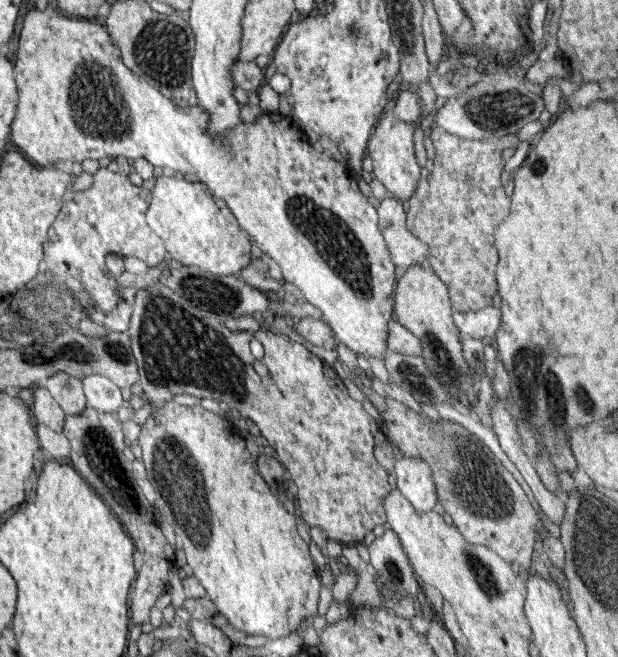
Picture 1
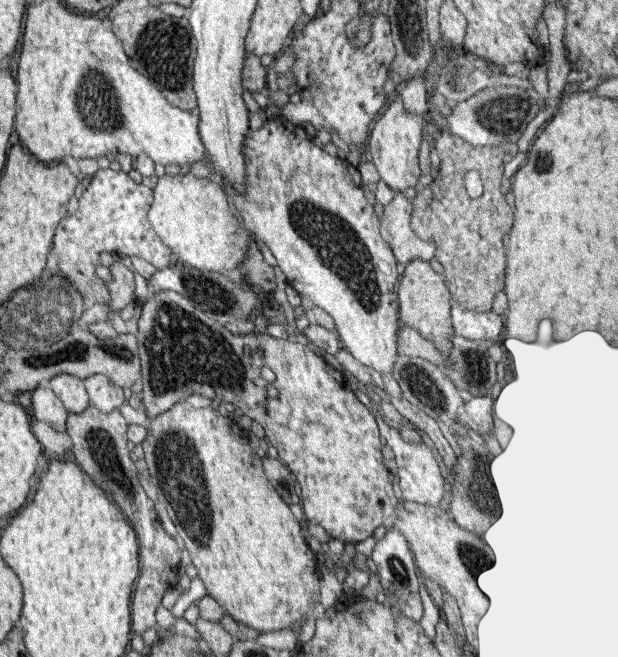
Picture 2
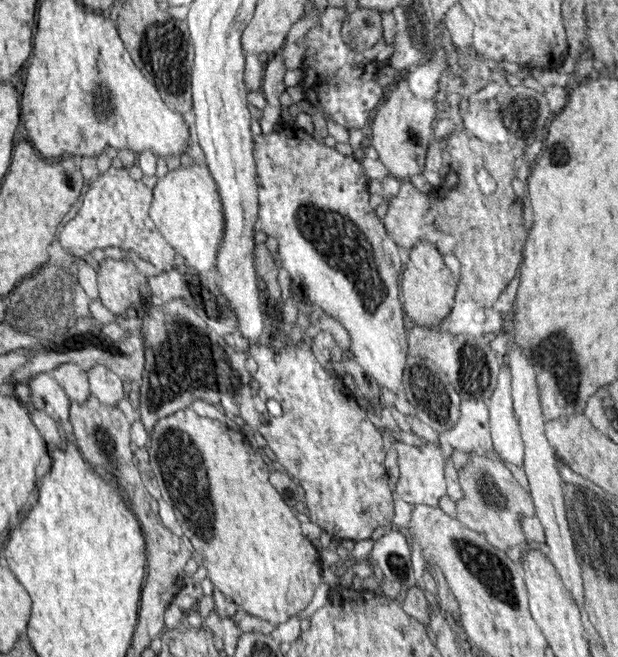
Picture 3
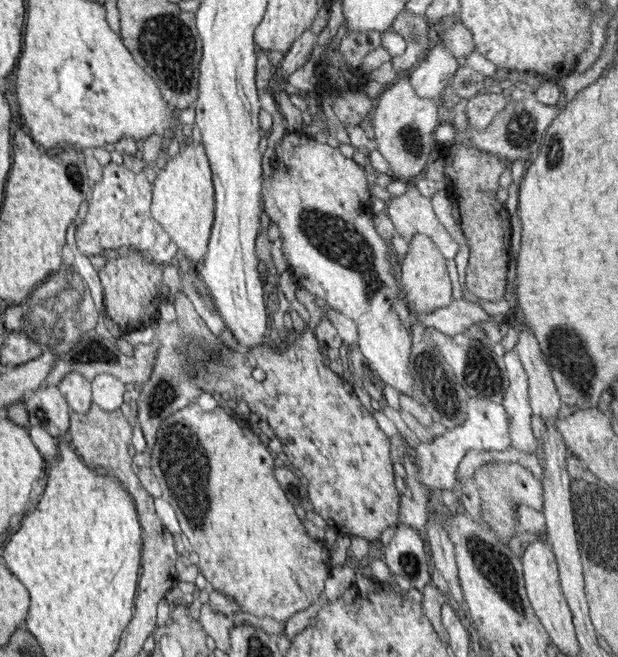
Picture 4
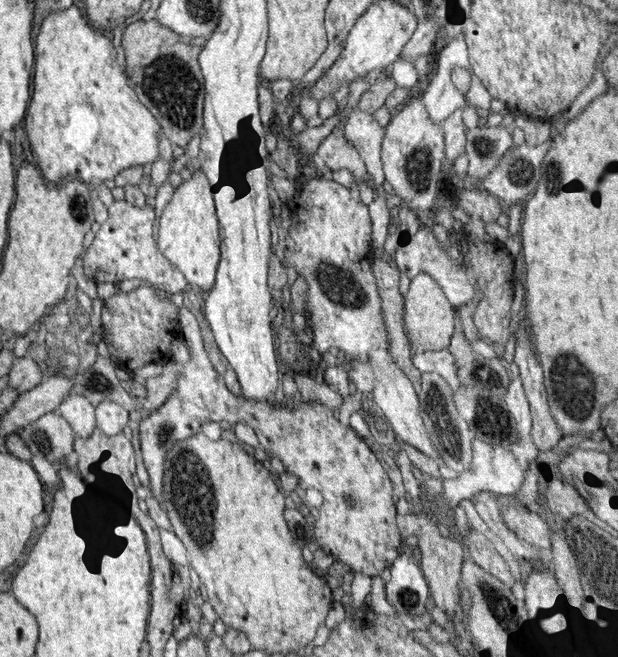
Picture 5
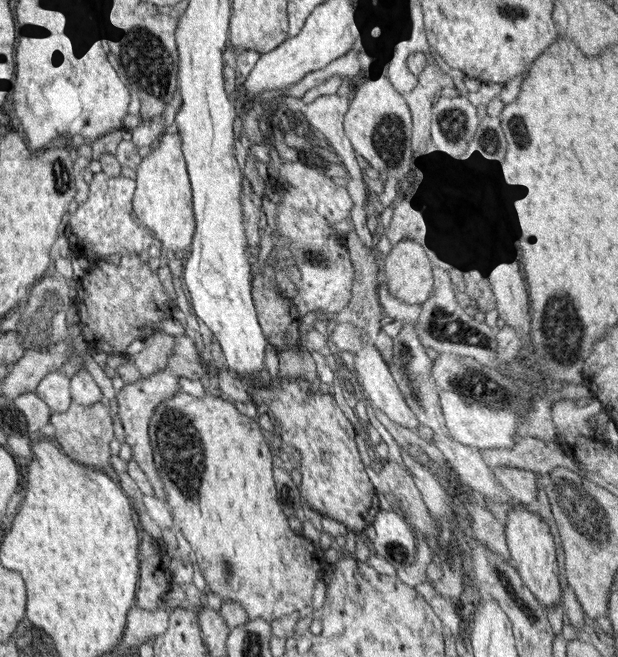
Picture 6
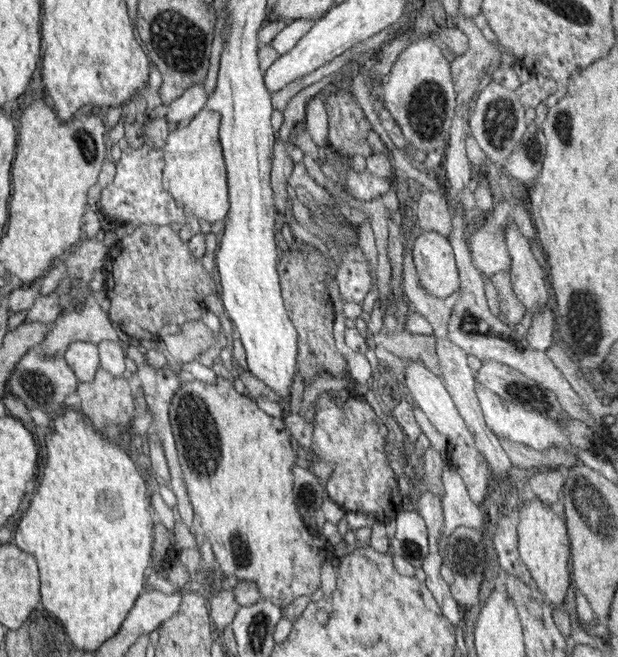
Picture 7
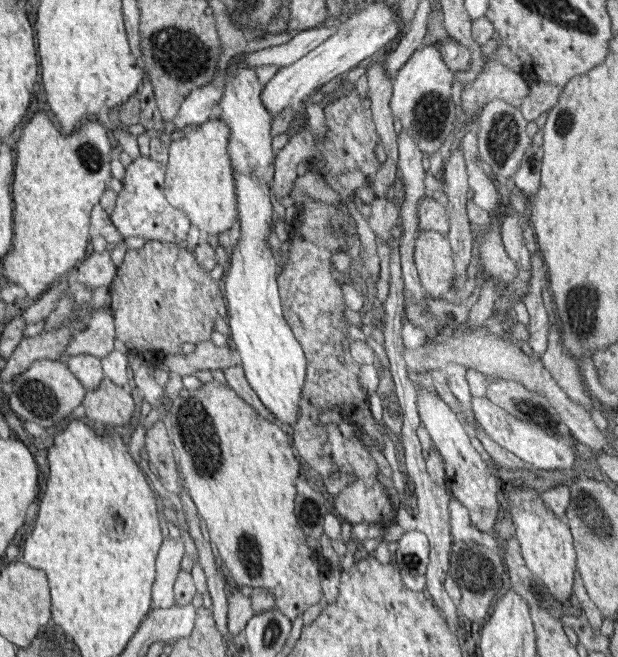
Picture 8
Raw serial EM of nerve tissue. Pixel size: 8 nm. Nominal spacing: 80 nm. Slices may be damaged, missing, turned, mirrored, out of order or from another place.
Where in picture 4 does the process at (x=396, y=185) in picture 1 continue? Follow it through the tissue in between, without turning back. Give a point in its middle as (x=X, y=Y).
(x=404, y=123)

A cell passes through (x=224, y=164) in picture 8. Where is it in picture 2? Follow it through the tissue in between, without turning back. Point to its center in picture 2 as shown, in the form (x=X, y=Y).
(x=192, y=215)

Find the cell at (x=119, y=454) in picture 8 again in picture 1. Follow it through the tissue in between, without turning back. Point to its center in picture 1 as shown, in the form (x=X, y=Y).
(x=73, y=561)

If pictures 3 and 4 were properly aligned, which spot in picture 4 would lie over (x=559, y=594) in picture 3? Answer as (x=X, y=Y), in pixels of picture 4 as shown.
(x=555, y=590)

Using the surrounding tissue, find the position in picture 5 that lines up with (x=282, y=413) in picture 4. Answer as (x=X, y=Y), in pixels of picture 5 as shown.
(x=287, y=449)

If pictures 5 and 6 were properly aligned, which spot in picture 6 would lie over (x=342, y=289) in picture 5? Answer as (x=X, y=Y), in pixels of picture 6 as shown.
(x=317, y=258)

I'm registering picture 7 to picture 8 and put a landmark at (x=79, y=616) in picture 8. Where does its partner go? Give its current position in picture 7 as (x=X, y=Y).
(x=74, y=600)

